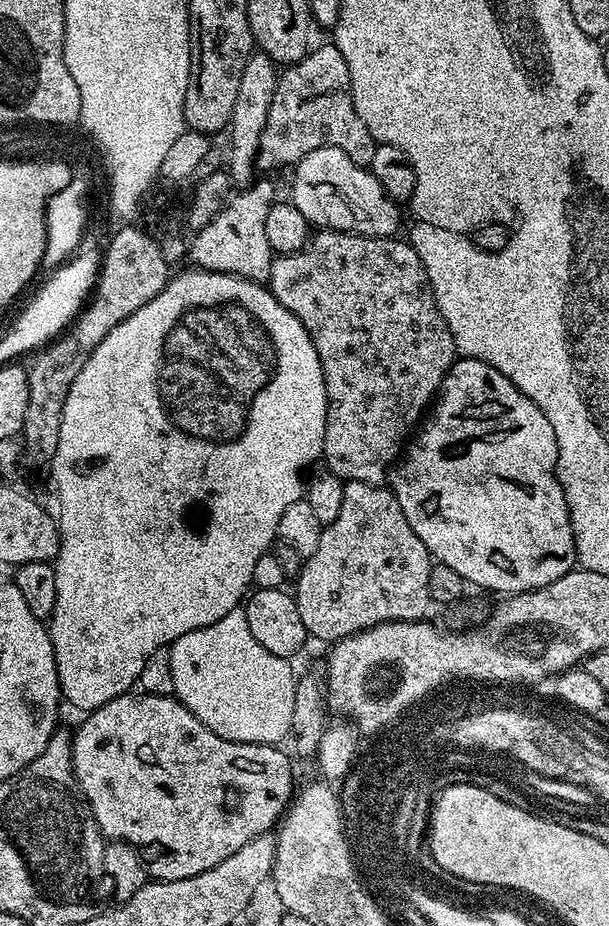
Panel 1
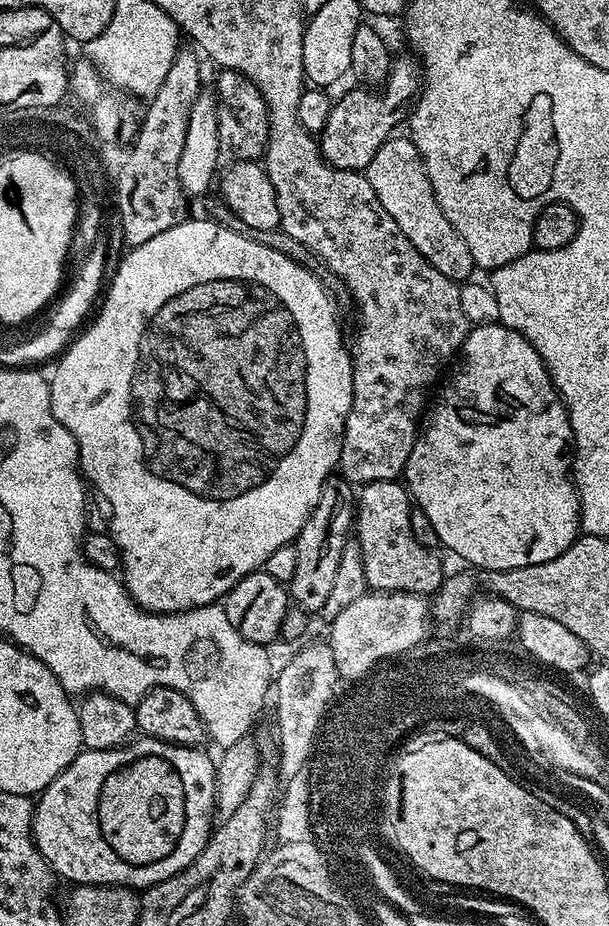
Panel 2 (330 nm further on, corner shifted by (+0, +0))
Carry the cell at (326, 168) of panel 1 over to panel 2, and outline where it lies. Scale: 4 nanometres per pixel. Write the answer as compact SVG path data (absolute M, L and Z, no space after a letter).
M390 138L378 150L378 154L370 158L370 166L366 170L370 186L374 186L378 202L386 206L386 214L390 214L390 218L402 226L402 234L410 238L414 250L418 250L418 254L422 254L422 258L426 258L434 270L446 274L446 278L465 282L476 268L474 258L470 258L470 249L466 247L466 242L462 242L458 230L450 226L446 214L442 214L442 206L438 206L438 198L426 174L426 166L411 139L396 139Z

